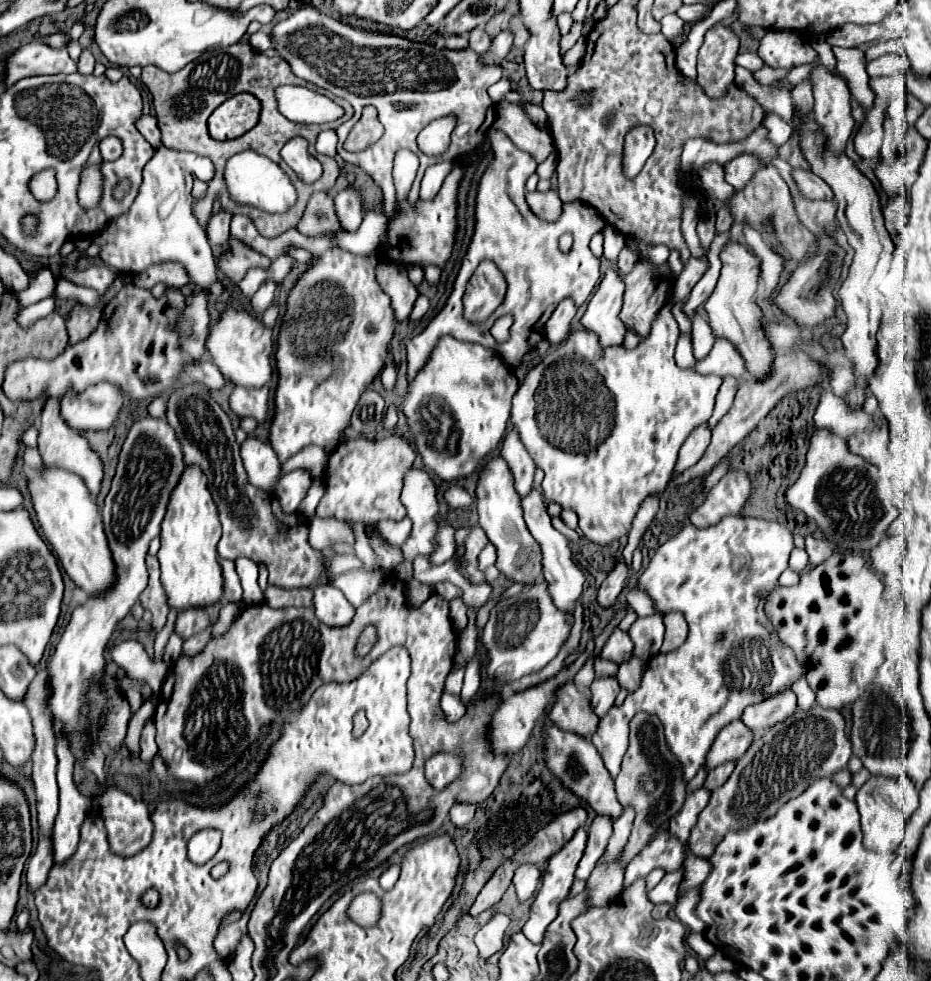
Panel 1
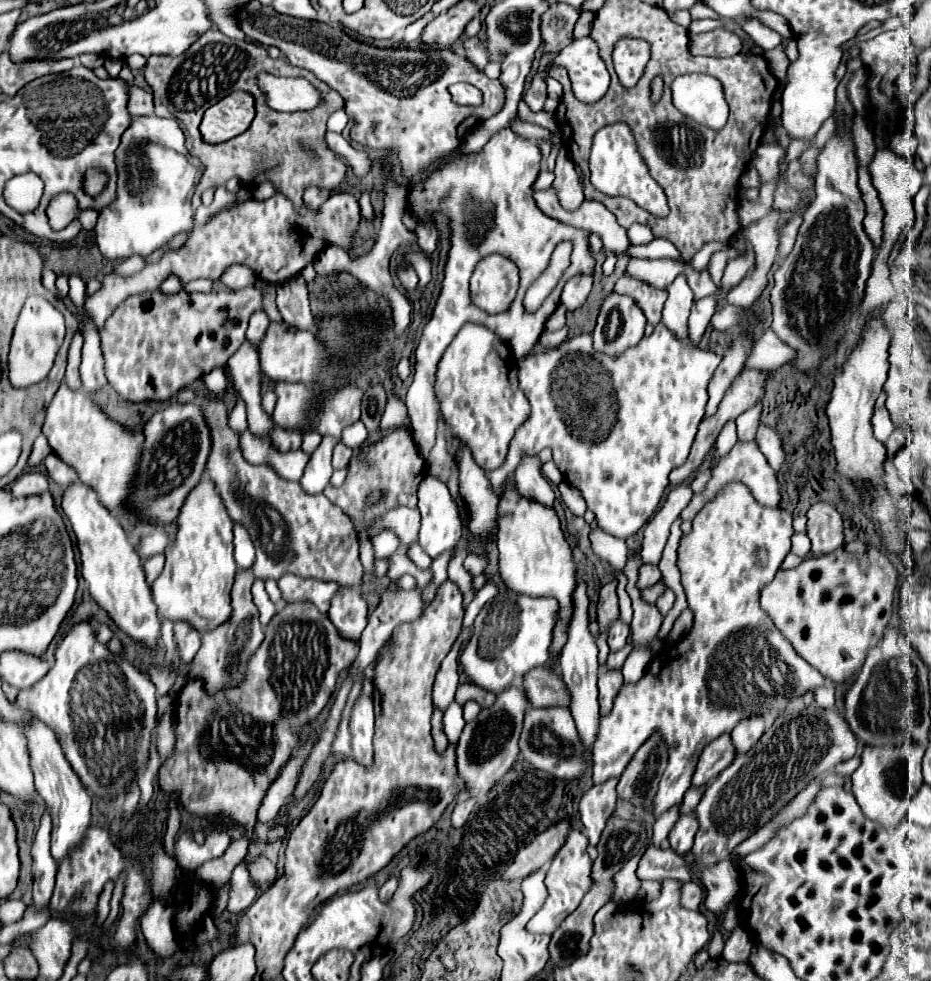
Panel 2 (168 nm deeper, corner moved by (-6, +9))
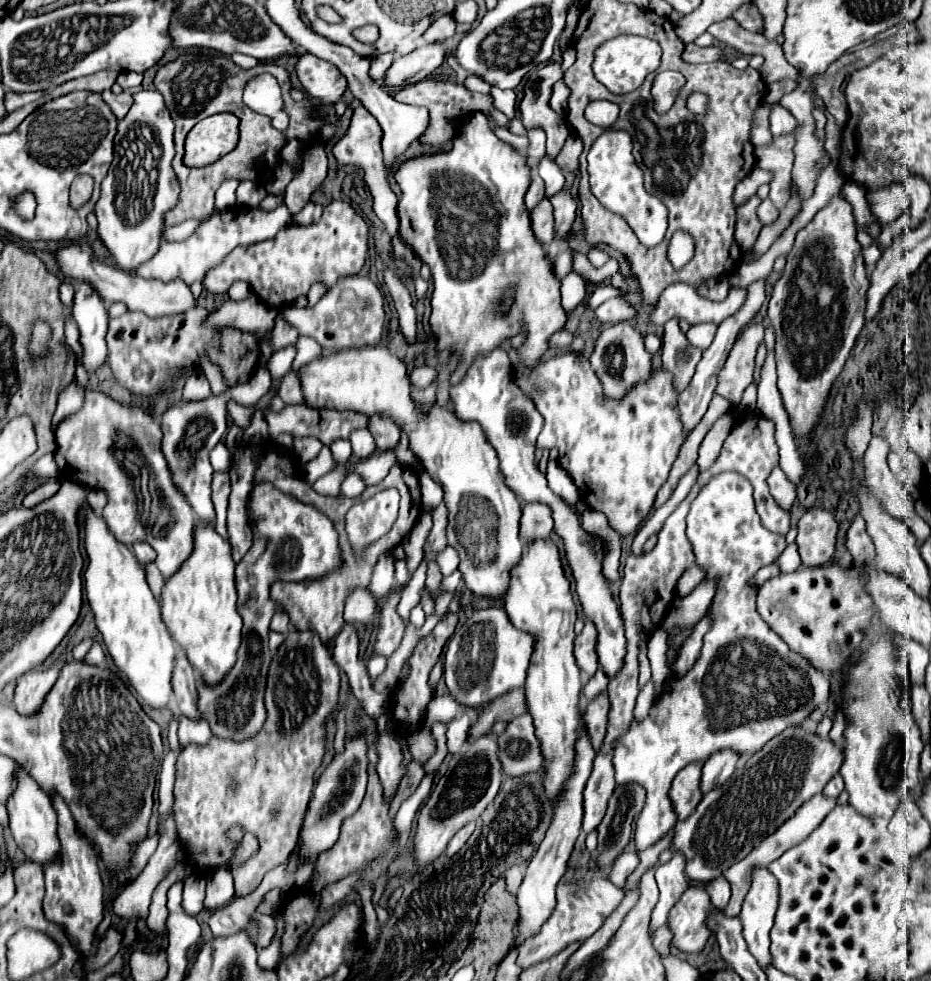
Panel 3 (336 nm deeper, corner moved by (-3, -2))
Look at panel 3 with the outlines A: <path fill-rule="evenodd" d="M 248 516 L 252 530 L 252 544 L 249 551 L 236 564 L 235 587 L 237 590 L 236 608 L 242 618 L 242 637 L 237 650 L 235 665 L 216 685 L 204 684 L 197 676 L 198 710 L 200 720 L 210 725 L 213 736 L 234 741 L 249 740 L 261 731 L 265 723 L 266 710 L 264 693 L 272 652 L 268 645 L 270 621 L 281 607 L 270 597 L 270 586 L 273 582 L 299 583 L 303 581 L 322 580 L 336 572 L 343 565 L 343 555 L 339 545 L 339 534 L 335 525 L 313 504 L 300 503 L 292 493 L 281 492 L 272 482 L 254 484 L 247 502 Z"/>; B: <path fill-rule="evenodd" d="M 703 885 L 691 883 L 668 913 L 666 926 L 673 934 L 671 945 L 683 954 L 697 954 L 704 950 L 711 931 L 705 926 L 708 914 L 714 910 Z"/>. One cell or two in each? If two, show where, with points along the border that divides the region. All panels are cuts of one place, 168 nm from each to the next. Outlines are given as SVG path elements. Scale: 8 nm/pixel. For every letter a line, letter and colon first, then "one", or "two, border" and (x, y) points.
A: one
B: one

